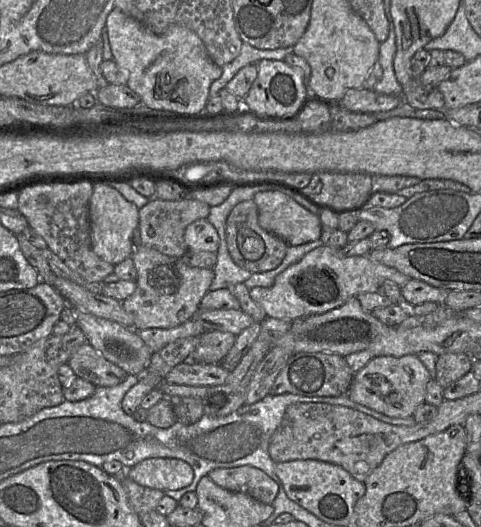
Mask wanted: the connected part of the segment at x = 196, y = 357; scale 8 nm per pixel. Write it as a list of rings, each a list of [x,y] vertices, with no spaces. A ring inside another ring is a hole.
[[[207,331],[199,336],[195,350],[184,362],[219,364],[233,347],[236,337],[230,332]]]

